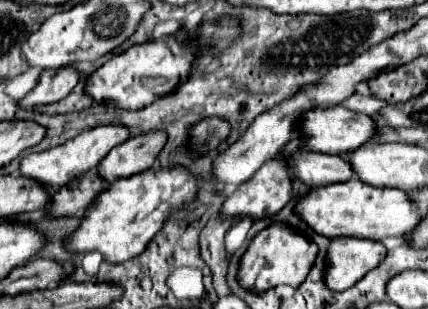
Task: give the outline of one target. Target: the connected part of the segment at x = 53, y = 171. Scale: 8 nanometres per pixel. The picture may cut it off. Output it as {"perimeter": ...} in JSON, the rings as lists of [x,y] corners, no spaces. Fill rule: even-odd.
{"perimeter":[[[104,124],[104,128],[92,128],[92,132],[80,132],[76,138],[48,148],[44,152],[32,152],[28,156],[24,156],[24,160],[20,162],[20,174],[24,178],[32,178],[36,182],[40,182],[44,188],[52,190],[52,188],[60,188],[68,182],[72,182],[76,176],[96,168],[96,164],[116,146],[122,144],[124,140],[128,140],[128,132],[124,132],[124,128],[112,128],[112,124]]]}

